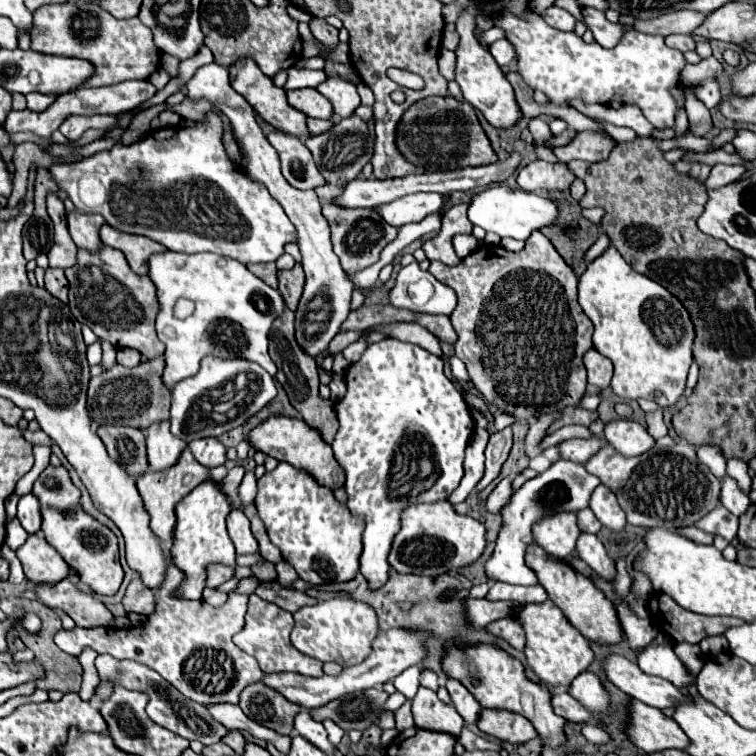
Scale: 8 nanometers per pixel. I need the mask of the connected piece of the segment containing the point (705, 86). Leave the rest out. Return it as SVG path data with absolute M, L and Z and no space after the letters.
M708 79L708 81L704 81L702 85L698 85L696 97L698 97L708 109L718 107L718 105L720 105L720 89L718 89L718 81Z

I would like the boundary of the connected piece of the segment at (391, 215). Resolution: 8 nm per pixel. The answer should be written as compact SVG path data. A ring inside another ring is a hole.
M414 193L376 209L382 215L382 219L386 219L386 223L402 227L406 223L422 221L426 215L436 213L442 205L444 205L442 193Z

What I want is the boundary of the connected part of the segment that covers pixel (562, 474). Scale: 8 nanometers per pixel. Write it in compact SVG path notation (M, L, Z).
M556 461L552 463L544 473L528 479L520 489L516 489L510 497L510 501L502 507L502 527L496 539L496 549L492 557L486 563L486 575L494 581L512 583L512 585L536 585L538 577L536 573L526 565L526 551L530 547L532 539L532 525L538 523L544 517L556 515L564 511L580 511L588 507L588 501L594 489L600 484L600 480L590 475L584 465L570 463L570 461Z

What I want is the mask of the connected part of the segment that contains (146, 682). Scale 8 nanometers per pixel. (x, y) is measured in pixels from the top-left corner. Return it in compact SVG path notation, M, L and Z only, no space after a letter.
M98 655L96 657L96 669L98 669L100 683L98 683L96 691L94 691L94 695L100 697L100 701L106 701L112 695L114 687L122 685L126 689L134 689L134 691L146 693L150 697L150 701L146 705L148 717L154 723L158 723L158 725L178 733L180 737L184 737L188 741L198 739L204 745L212 745L212 743L220 741L222 735L226 735L226 727L222 727L218 721L210 719L210 715L206 715L206 709L202 705L194 703L192 699L184 699L184 695L180 691L176 691L176 687L170 685L158 671L154 671L150 667L144 667L140 663L134 663L134 661L114 659L112 655Z

